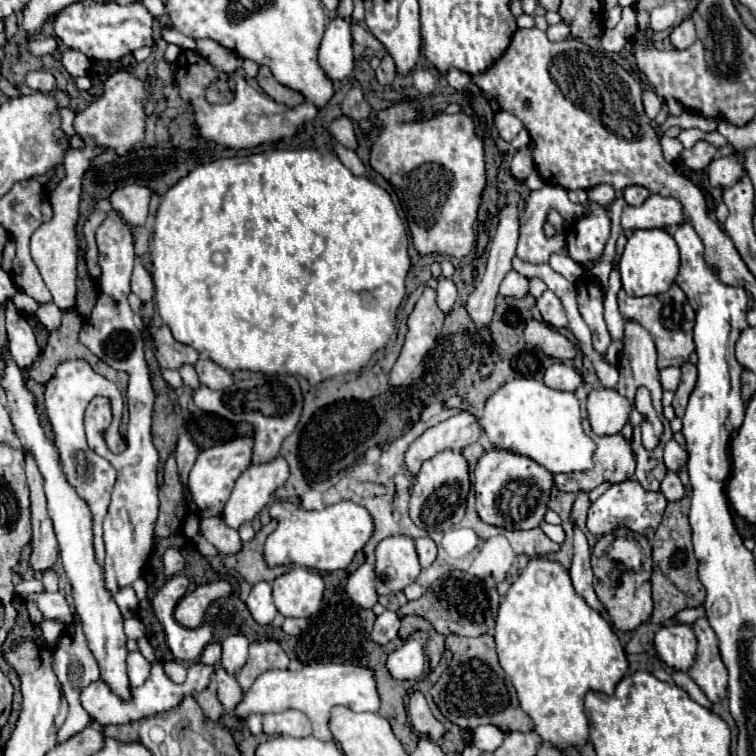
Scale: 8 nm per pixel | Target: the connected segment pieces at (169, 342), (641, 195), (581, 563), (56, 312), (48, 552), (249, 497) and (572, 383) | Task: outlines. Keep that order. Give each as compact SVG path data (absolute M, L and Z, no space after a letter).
M166 325L156 329L152 333L152 339L156 345L156 359L160 369L180 369L186 363L194 365L198 361L198 351L190 345L178 343Z
M632 185L632 187L626 187L626 189L624 189L624 199L626 199L628 205L640 205L640 203L646 201L648 195L650 195L650 191L648 191L646 187L636 187L636 185Z
M576 527L574 529L574 559L572 559L572 567L570 567L570 579L572 585L576 589L576 593L600 615L608 615L604 611L604 605L600 603L600 599L594 593L592 587L592 567L590 567L590 549L588 549L588 541L584 537L584 533Z
M46 303L46 305L40 305L40 309L34 313L34 317L36 317L40 323L44 323L44 325L48 327L48 331L52 331L52 329L58 329L62 311L60 311L54 303Z
M26 457L26 477L30 487L32 501L32 555L30 565L34 571L50 569L58 559L58 543L52 529L52 519L46 511L46 497L42 489L42 475L34 463L34 459Z
M276 457L270 463L250 465L232 489L232 495L222 513L224 523L232 529L238 529L244 523L252 523L270 501L274 489L278 489L286 479L288 463L282 457Z
M554 363L544 373L544 385L556 391L576 391L576 387L582 383L582 375L564 363Z

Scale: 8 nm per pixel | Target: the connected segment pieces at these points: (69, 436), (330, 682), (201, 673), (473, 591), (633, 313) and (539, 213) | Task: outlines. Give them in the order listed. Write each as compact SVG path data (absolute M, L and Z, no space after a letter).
M76 359L76 361L60 363L56 373L54 373L54 377L46 383L44 401L46 401L48 419L50 419L50 425L52 425L52 431L54 431L54 443L58 447L58 451L60 451L60 461L62 461L64 473L66 473L68 481L76 487L80 497L84 497L84 501L88 503L88 507L92 511L96 559L98 559L98 563L104 563L106 551L104 551L104 541L102 541L102 519L108 513L112 487L116 483L116 469L112 467L112 463L108 463L108 459L96 455L86 445L86 439L84 439L84 421L82 421L84 419L84 409L96 395L104 395L104 397L108 397L112 401L114 419L112 419L110 429L106 431L106 443L108 443L112 453L120 453L126 447L122 435L118 433L118 425L120 425L120 419L122 419L122 409L124 409L122 395L120 395L118 387L112 381L108 381L102 375L94 373L94 369L86 361Z
M310 661L298 671L276 669L262 673L250 691L244 693L240 705L236 707L236 715L246 719L250 713L278 713L286 709L298 709L308 715L312 721L314 737L328 741L332 739L328 729L328 713L332 705L346 705L352 711L378 711L380 697L376 691L374 671L370 667L350 665L350 663L334 663Z
M152 661L152 669L148 679L144 681L144 685L140 687L130 687L130 697L128 699L120 699L118 695L112 695L112 689L108 687L108 683L104 683L102 679L98 679L96 683L90 683L82 693L80 693L80 703L82 707L88 711L88 715L98 723L98 725L108 725L108 723L130 723L130 721L138 721L142 717L148 715L156 715L162 711L168 711L172 707L176 707L186 695L196 695L198 691L202 691L204 687L208 687L212 675L212 665L204 665L202 661L192 663L188 667L188 677L182 685L172 683L162 667L162 661Z
M450 571L444 577L436 579L428 591L416 599L408 601L400 613L404 615L420 615L428 619L434 629L442 635L464 635L464 637L480 637L492 633L496 625L496 613L500 609L500 595L494 587L488 587L482 579L472 577L464 571Z
M674 283L666 293L652 295L652 297L630 297L624 291L618 293L618 307L624 319L632 319L640 323L644 329L650 331L654 345L658 349L658 367L680 367L688 361L688 357L694 353L694 341L692 341L692 329L696 313L688 303L688 297L684 291Z
M546 185L540 190L532 191L528 197L526 210L524 209L522 216L520 217L520 230L518 249L516 249L516 255L528 263L542 263L542 261L548 261L548 257L552 253L560 253L560 255L568 255L568 247L564 247L564 235L554 235L554 237L546 237L544 233L544 223L546 223L546 215L550 209L556 209L566 221L574 221L584 217L586 215L586 205L576 205L572 207L572 201L568 199L568 193L564 187L560 185Z

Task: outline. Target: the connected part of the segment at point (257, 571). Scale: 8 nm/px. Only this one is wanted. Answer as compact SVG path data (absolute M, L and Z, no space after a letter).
M272 519L268 525L264 525L258 535L244 543L242 551L236 555L228 555L224 557L224 565L226 567L234 567L250 585L258 583L258 581L274 581L278 575L282 575L284 571L290 569L290 565L278 565L278 567L268 567L264 561L264 541L266 537L278 527L276 519Z

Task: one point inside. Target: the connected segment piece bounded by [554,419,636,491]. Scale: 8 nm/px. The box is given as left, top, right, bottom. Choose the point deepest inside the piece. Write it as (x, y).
(613, 461)

